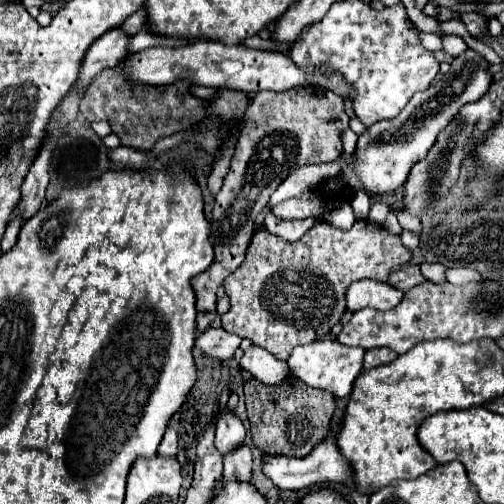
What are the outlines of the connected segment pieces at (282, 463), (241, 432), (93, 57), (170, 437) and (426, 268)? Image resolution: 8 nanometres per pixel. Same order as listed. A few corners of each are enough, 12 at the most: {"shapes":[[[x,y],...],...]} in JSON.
{"shapes":[[[337,399],[333,431],[307,457],[263,455],[279,489],[300,491],[351,479],[335,431],[345,401]],[[225,405],[217,413],[221,455],[245,441],[243,421]],[[111,29],[85,53],[79,85],[129,55],[131,35]],[[171,427],[159,443],[165,457],[177,453],[177,433]],[[421,263],[421,273],[429,281],[445,283],[445,267]]]}

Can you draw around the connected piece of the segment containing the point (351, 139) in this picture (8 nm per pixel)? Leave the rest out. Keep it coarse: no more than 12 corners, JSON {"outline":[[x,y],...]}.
{"outline":[[351,129],[341,133],[343,157],[351,157],[357,149],[357,135]]}

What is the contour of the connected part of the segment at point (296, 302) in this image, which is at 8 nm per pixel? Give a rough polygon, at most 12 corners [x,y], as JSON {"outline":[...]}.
{"outline":[[371,221],[255,231],[223,329],[287,361],[411,261]]}

